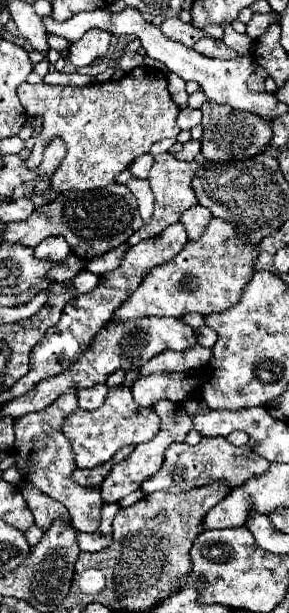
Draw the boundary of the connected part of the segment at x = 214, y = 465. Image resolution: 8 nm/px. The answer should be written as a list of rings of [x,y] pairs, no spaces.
[[[203,437],[199,445],[191,447],[187,443],[173,443],[165,451],[165,461],[161,469],[143,481],[143,493],[187,493],[189,489],[197,489],[201,485],[209,485],[209,481],[225,481],[229,489],[241,487],[245,481],[263,475],[269,469],[269,461],[265,457],[255,455],[247,445],[235,447],[225,437]]]

